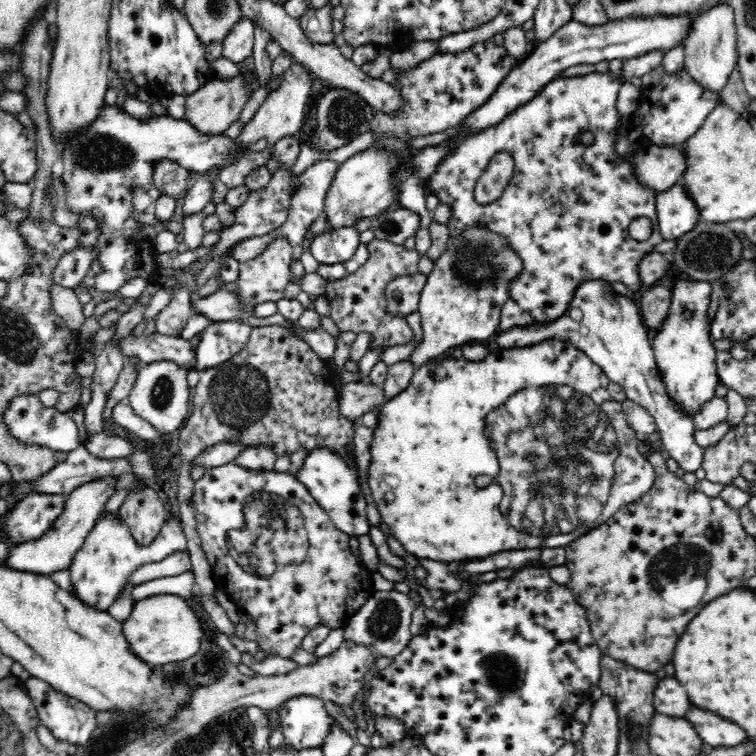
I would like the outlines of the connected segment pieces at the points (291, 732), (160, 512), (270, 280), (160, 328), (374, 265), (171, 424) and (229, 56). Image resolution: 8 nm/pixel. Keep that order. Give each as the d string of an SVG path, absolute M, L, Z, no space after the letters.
M299 694L287 698L281 705L277 706L285 741L292 744L296 750L309 746L320 747L324 742L329 726L334 721L326 711L324 702L325 700L315 696Z
M151 486L144 488L138 494L127 495L115 516L129 528L132 538L138 546L150 546L158 535L161 525L168 519L160 496L157 495L157 492Z
M276 236L264 248L263 252L240 263L240 272L233 279L235 284L233 293L241 300L241 303L256 308L263 303L278 303L284 298L284 290L292 282L289 271L292 261L292 247L293 245L286 237Z
M184 288L174 295L170 304L154 319L154 333L170 338L181 338L182 330L193 316L188 290Z
M373 239L368 243L370 258L356 272L328 280L325 288L325 297L331 307L330 313L340 331L370 332L374 336L372 348L377 346L390 347L396 344L406 344L414 338L412 328L405 316L389 315L387 310L386 288L392 280L400 276L416 274L420 268L420 257L415 250L406 250L402 245L390 242L388 239Z
M152 362L146 364L139 372L132 391L129 405L134 412L150 424L157 432L158 444L163 445L168 434L180 430L190 414L190 386L187 382L188 371L180 369L174 362Z
M245 16L236 26L233 26L232 32L224 38L221 57L234 64L250 58L253 53L253 38L253 24L251 19Z

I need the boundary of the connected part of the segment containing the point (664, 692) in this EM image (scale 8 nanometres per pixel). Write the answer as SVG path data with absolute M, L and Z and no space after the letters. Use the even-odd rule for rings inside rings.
M674 676L660 679L654 690L654 708L673 717L684 717L689 707L688 696Z

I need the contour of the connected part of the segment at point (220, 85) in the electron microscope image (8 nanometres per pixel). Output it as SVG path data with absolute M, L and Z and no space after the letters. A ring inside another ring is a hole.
M240 72L240 75L231 81L216 81L214 79L208 84L204 84L194 94L187 96L183 119L204 136L223 134L238 120L240 112L248 101L247 94L245 94L247 90L245 90L241 74Z

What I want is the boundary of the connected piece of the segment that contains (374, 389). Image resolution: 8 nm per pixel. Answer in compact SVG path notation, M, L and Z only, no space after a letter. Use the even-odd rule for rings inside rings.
M348 383L337 386L338 414L353 421L373 409L382 406L384 391L373 384L366 386L360 383Z

